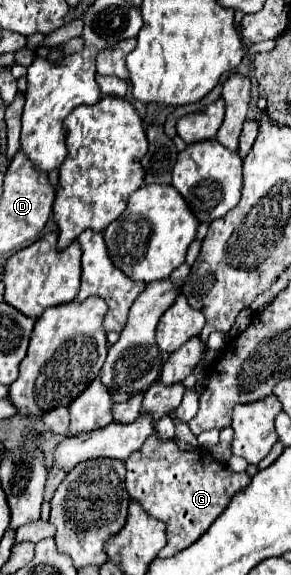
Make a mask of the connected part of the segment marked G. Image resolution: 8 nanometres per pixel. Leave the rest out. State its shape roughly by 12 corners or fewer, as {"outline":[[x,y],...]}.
{"outline":[[157,429],[125,461],[129,497],[193,545],[251,481]]}

